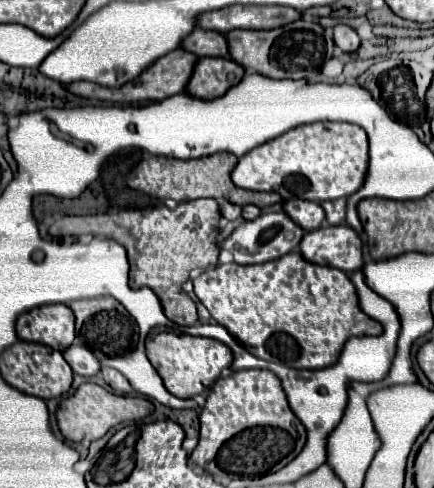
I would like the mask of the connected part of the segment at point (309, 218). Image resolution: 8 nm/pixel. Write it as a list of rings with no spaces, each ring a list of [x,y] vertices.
[[[290,198],[282,204],[284,212],[294,220],[298,222],[298,226],[302,226],[302,230],[310,232],[310,230],[316,230],[322,226],[326,214],[324,210],[320,208],[318,202],[310,202],[310,200],[300,200],[300,198]]]

